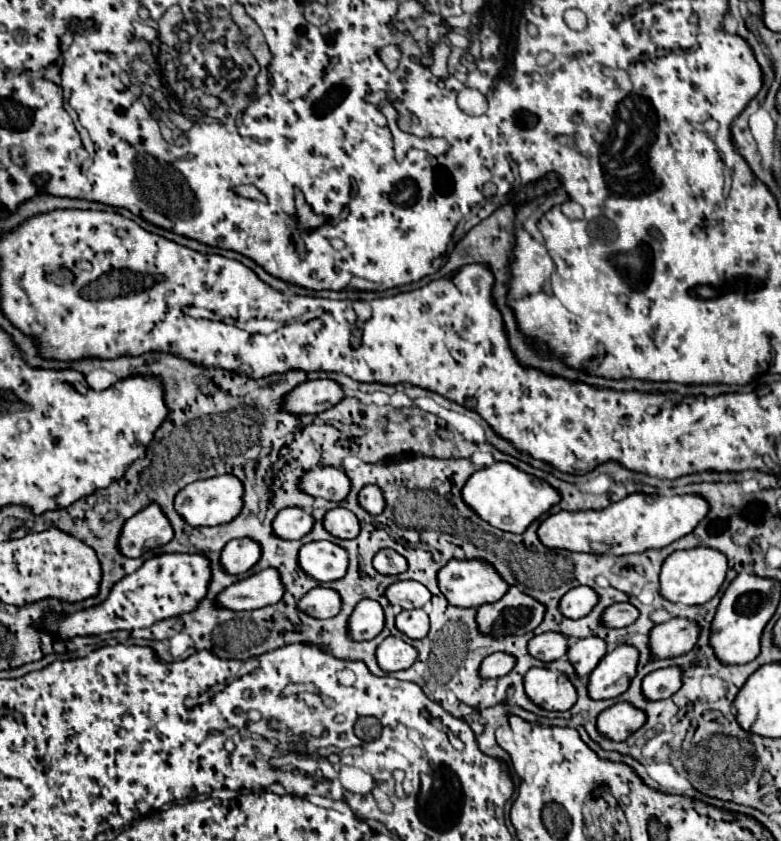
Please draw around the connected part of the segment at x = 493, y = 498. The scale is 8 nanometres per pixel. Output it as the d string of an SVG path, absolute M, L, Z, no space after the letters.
M501 461L475 471L461 489L461 499L489 525L509 533L523 533L535 519L539 519L555 503L559 503L559 493L545 481L539 481Z

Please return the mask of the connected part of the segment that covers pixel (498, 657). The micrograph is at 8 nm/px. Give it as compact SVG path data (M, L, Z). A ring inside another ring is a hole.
M493 653L489 657L483 659L481 667L479 667L479 677L483 679L497 679L507 675L515 665L515 659L507 653Z

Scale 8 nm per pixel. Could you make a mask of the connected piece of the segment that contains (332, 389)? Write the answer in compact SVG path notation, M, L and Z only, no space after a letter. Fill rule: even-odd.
M317 379L305 381L291 389L283 401L281 409L293 415L307 415L307 413L321 413L343 399L343 389L331 379Z

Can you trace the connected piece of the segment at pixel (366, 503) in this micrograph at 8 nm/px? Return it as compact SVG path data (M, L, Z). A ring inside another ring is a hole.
M363 487L357 495L357 503L359 507L363 507L369 515L379 515L385 509L385 501L383 501L383 493L379 491L379 487Z

